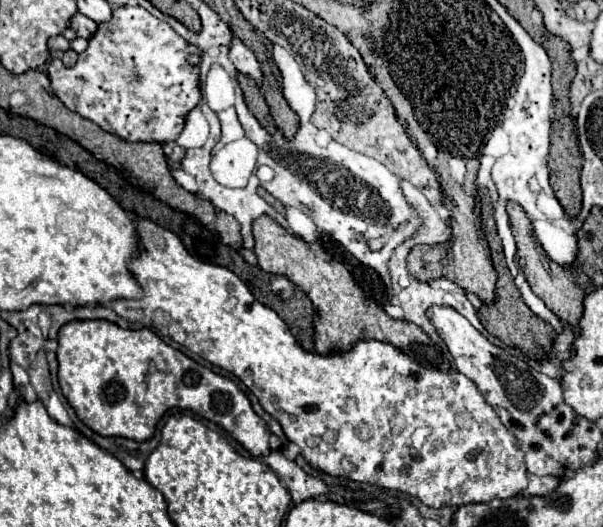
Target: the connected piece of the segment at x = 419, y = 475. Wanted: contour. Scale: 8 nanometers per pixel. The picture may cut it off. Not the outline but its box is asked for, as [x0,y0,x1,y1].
[113,219,529,509]

